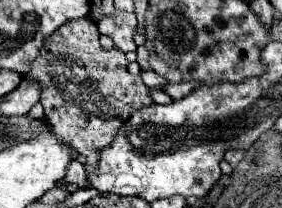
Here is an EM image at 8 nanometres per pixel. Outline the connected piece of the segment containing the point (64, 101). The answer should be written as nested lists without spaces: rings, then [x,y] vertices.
[[[83,17],[83,19],[67,21],[53,35],[49,35],[43,43],[39,57],[31,63],[31,71],[23,75],[23,81],[35,81],[41,85],[41,101],[39,103],[45,109],[45,119],[49,121],[49,125],[53,127],[53,131],[57,133],[59,139],[67,141],[77,153],[87,157],[85,171],[91,175],[95,175],[95,169],[99,165],[99,153],[105,147],[109,147],[111,141],[115,141],[115,135],[121,129],[121,125],[135,111],[153,105],[149,87],[141,81],[141,77],[133,77],[127,71],[127,65],[129,65],[129,61],[123,51],[119,51],[115,47],[103,49],[99,45],[97,25],[89,17]]]

